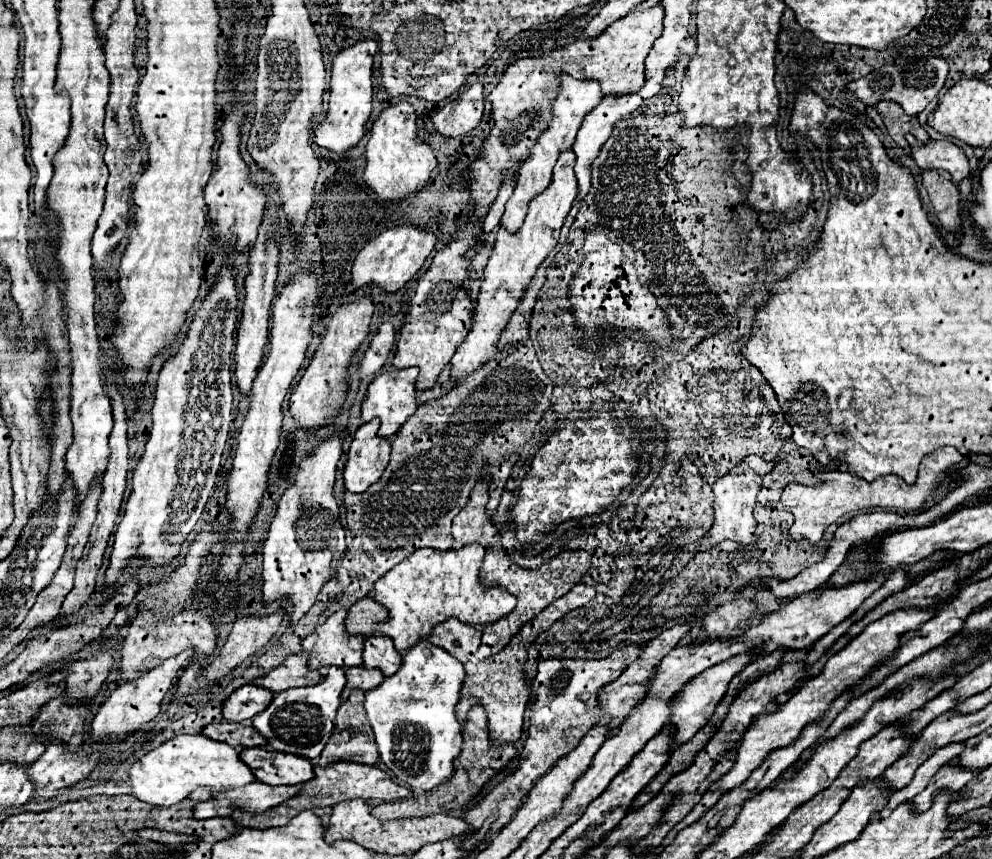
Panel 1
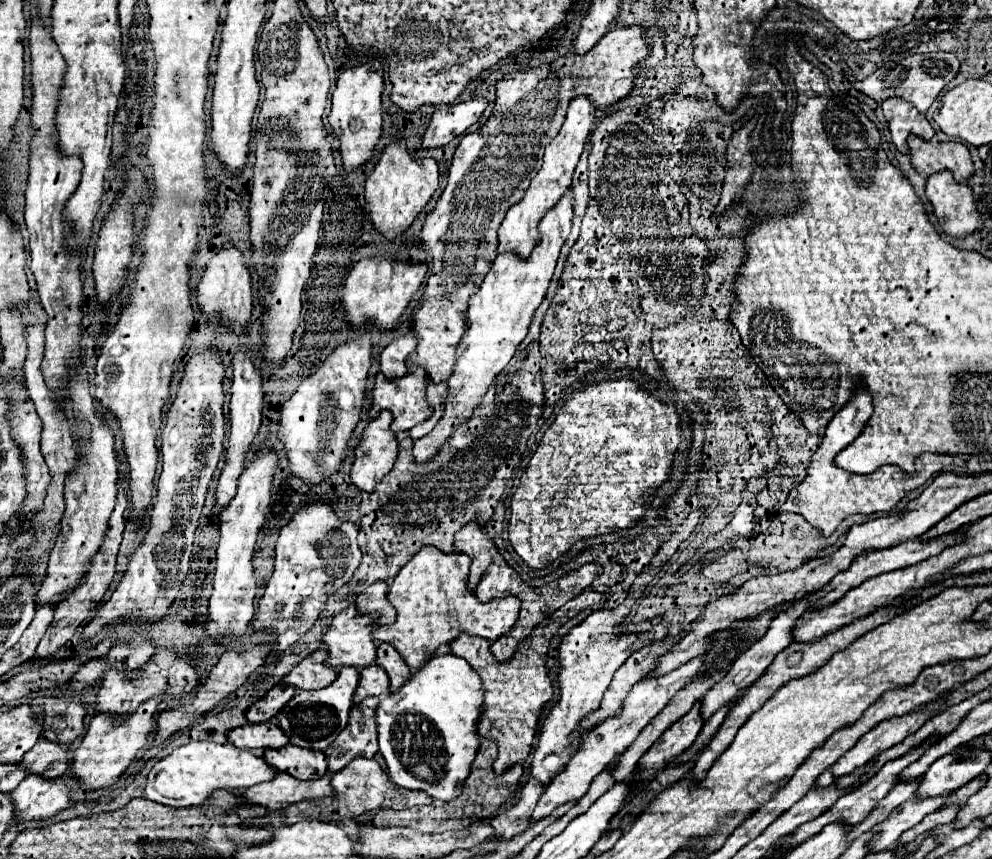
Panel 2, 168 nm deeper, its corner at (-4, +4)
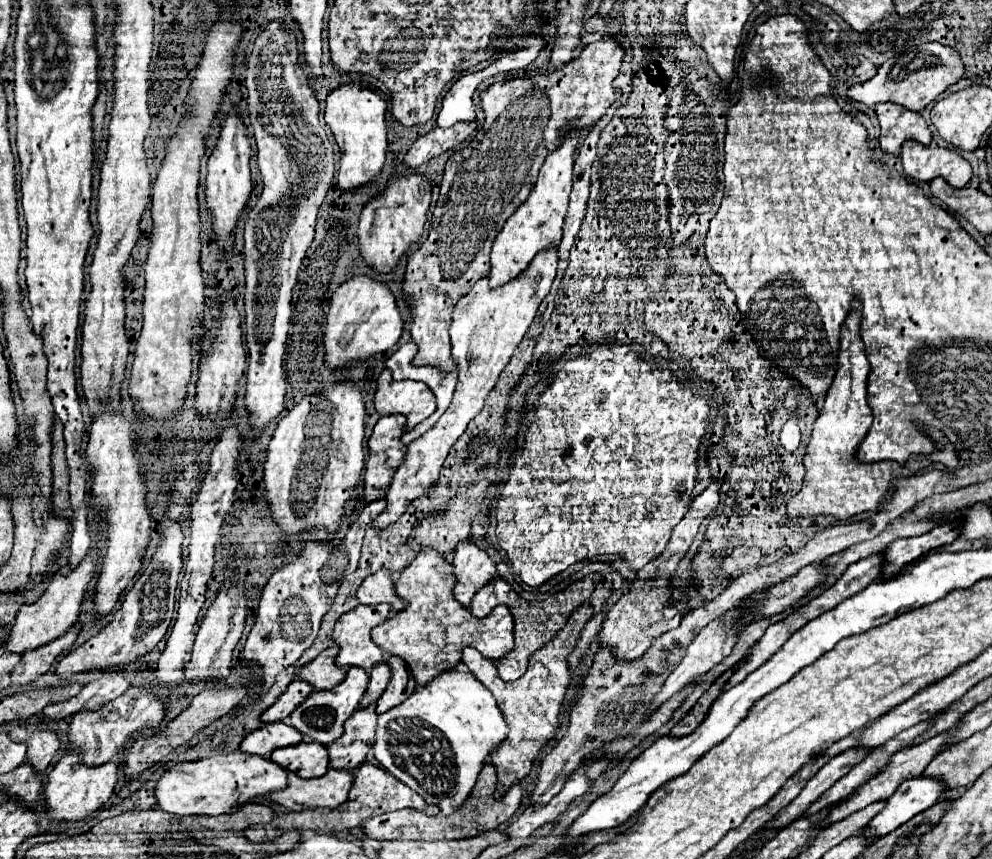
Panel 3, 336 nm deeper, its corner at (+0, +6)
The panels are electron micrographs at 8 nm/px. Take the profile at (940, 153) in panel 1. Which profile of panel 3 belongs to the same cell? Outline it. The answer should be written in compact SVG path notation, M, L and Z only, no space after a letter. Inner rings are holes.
M907 140L901 148L901 162L905 174L917 182L931 182L941 176L953 188L965 188L973 178L971 164L965 158L937 144L921 146L919 142Z

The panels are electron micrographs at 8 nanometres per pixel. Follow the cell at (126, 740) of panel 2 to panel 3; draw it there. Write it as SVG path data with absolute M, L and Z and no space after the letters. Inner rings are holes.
M73 750L65 752L65 756L59 758L55 768L47 776L47 784L45 784L45 810L47 810L51 820L57 820L57 822L77 822L77 820L83 820L91 812L99 810L109 800L109 796L113 792L113 786L117 782L117 770L119 770L117 760L121 758L121 754L113 756L111 762L107 762L105 766L97 766L97 768L81 766L79 758L81 756L77 752L73 752Z

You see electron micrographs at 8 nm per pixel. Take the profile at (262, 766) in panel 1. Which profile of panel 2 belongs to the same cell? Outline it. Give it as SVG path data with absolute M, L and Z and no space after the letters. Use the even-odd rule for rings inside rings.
M291 744L277 750L263 750L263 760L271 768L287 772L297 780L317 780L327 772L327 760L323 752Z

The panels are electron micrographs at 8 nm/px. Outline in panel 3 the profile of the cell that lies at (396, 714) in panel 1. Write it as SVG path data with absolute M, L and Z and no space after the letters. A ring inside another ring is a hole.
M389 658L387 664L391 666L393 676L391 676L391 682L389 682L385 694L377 700L377 714L381 714L381 716L379 716L377 738L375 738L375 746L373 746L375 758L381 764L381 768L385 768L391 776L395 776L405 786L409 786L411 790L421 794L427 804L435 804L441 808L441 812L445 816L451 816L459 806L463 806L463 802L471 794L471 790L477 782L477 776L479 776L481 768L485 766L485 762L489 760L491 752L507 738L509 726L507 726L501 710L497 708L493 694L471 672L467 672L467 668L459 666L457 670L439 674L427 686L415 688L415 678L409 674L409 670L407 670L405 662L401 662L401 658Z

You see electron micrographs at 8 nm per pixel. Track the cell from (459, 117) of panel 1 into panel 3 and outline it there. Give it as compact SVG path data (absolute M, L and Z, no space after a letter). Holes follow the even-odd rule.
M459 122L447 130L435 126L429 134L421 136L409 148L409 152L405 154L405 164L409 168L419 168L447 150L457 150L475 130L477 130L477 122Z

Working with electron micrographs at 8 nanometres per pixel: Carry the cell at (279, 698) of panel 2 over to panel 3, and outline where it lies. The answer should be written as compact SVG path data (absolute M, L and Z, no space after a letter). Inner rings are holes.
M295 680L293 684L289 684L289 688L285 690L285 694L269 708L263 712L261 720L267 722L281 722L283 718L287 718L301 702L305 702L305 698L309 694L313 694L315 688L303 680Z

